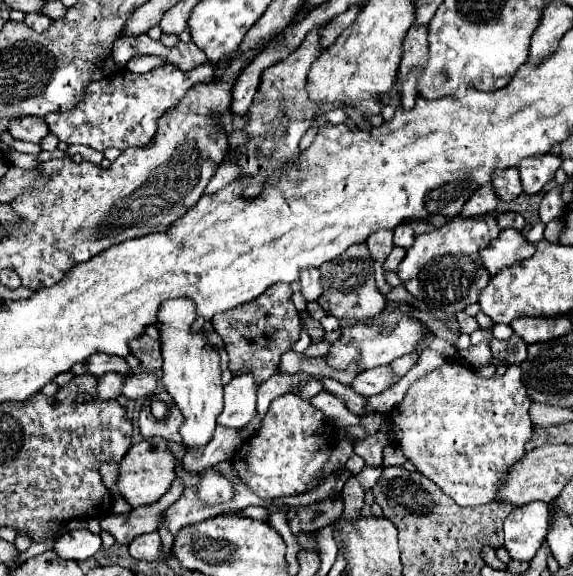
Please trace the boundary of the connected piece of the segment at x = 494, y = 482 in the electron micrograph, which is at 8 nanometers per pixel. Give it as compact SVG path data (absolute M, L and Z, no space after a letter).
M449 361L411 385L403 401L391 413L391 425L395 441L419 473L439 485L457 505L477 507L497 499L497 491L507 477L509 467L525 455L525 443L531 439L533 431L529 407L531 397L527 395L521 381L521 369L517 365L509 365L505 375L483 379L477 371L471 371L471 367Z

